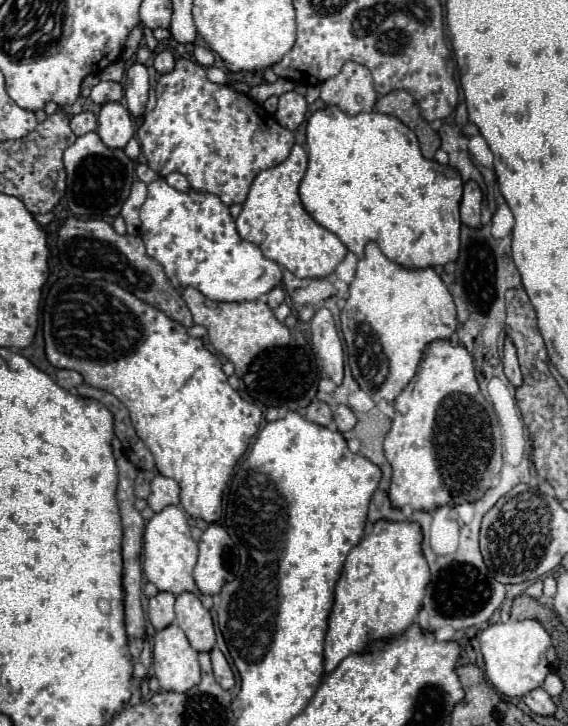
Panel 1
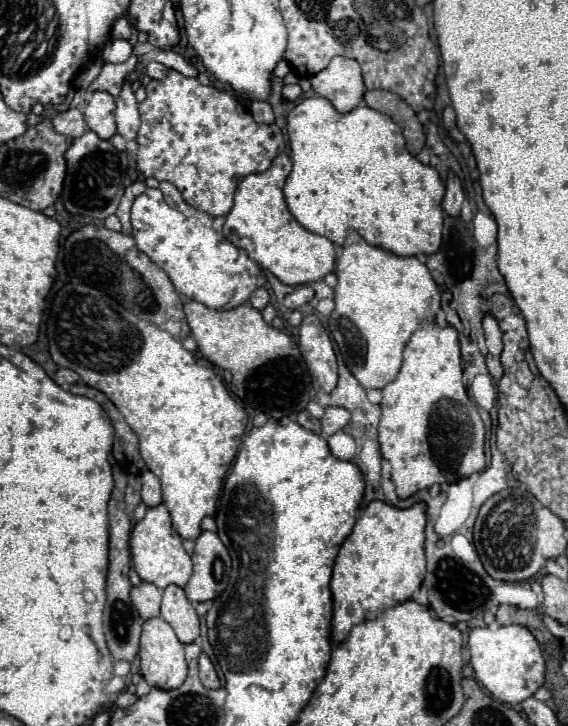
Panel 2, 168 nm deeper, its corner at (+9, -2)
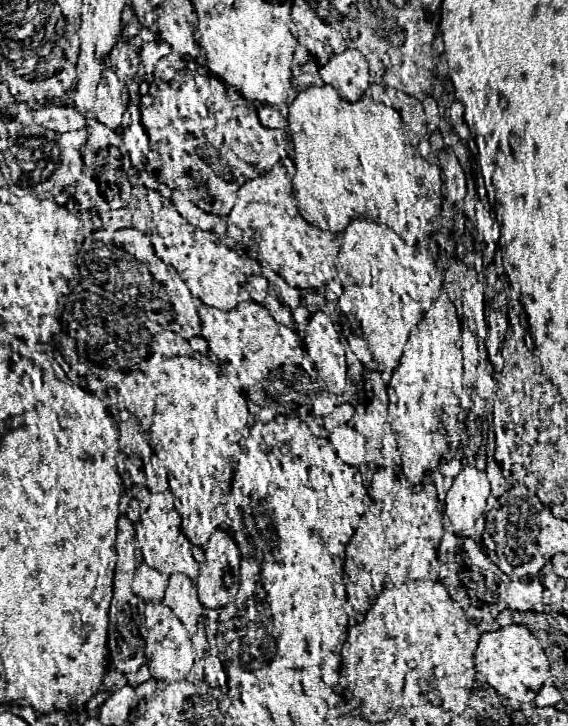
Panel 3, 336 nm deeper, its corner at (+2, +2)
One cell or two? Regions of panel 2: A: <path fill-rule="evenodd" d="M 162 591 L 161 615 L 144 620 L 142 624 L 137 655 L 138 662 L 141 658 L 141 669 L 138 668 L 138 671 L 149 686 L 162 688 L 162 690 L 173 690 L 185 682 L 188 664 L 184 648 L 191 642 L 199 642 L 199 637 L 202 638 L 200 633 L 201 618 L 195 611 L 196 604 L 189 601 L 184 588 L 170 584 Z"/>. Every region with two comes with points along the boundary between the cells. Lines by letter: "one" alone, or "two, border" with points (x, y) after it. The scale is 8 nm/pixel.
A: two, border (160, 616), (172, 628), (176, 637), (184, 645)

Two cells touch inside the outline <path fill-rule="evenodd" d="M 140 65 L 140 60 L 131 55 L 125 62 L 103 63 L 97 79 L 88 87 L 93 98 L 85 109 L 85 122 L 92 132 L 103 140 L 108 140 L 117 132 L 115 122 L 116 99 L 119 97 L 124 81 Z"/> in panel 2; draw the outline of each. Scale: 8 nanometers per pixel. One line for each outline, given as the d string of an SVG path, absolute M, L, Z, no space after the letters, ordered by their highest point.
M131 55L131 57L125 62L103 63L99 76L97 76L97 79L94 80L91 85L89 85L88 91L97 91L98 89L100 89L100 91L109 92L109 94L111 94L113 98L117 99L121 92L124 81L126 81L130 77L130 74L138 65L140 65L140 60L134 55Z
M93 92L93 98L85 109L85 122L92 132L103 140L108 140L117 132L115 122L116 98L109 92Z

